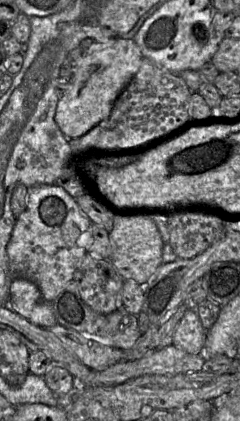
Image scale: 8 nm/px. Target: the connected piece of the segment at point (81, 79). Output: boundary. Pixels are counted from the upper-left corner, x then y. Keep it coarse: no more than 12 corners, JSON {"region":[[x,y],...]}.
{"region":[[132,39],[95,41],[61,94],[68,139],[107,119],[138,72]]}

